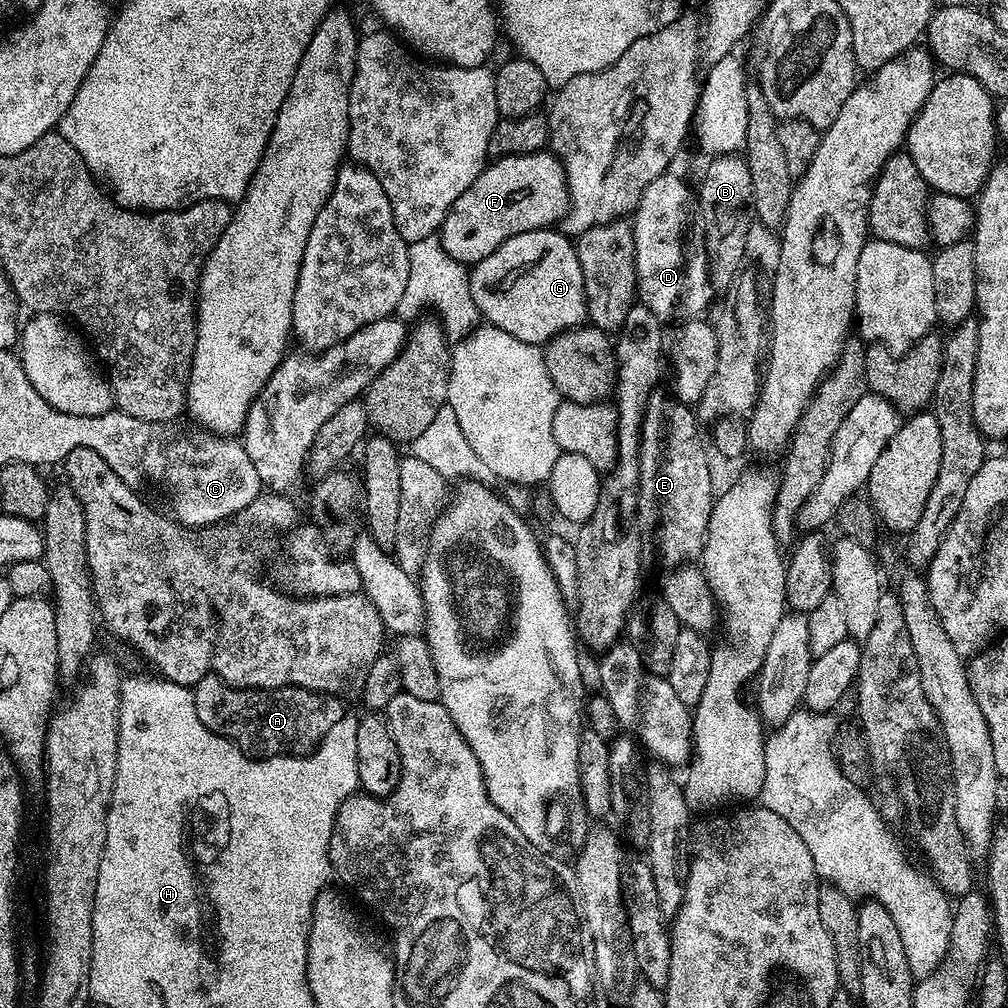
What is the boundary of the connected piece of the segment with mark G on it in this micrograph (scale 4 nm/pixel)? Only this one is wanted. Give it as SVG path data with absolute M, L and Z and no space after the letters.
M554 228L512 235L493 254L471 267L468 281L470 294L481 317L491 327L506 330L506 334L514 334L514 338L522 338L522 342L544 346L560 332L583 325L588 315L582 268L578 263L575 243Z

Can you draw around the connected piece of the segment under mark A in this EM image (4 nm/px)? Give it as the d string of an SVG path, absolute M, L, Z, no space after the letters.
M204 676L192 694L198 718L214 734L231 740L245 754L307 754L331 736L334 722L346 718L345 701L305 688L233 688L218 676Z

